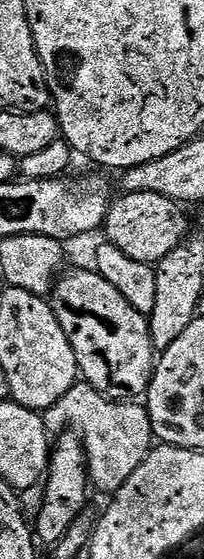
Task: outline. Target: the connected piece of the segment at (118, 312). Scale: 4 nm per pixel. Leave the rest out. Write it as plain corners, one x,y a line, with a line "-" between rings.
94,268
69,269
55,281
50,303
61,331
65,331
77,355
82,380
111,401
142,398
151,386
157,360
148,318
136,311
125,295

